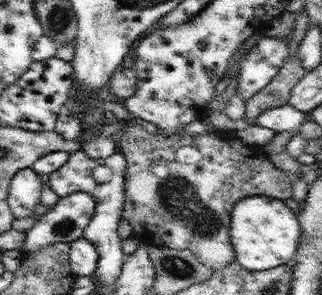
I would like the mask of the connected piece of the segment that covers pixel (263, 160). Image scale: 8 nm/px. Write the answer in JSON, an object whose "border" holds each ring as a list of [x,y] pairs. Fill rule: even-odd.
{"border":[[[125,121],[127,127],[122,131],[121,137],[119,138],[119,150],[126,160],[126,174],[125,174],[125,202],[122,218],[127,220],[131,227],[133,227],[134,238],[142,241],[143,243],[155,245],[158,247],[167,247],[175,249],[189,249],[193,251],[198,259],[211,270],[219,270],[225,268],[228,264],[231,264],[236,260],[236,254],[230,241],[230,214],[232,213],[233,207],[236,202],[243,200],[248,196],[268,196],[273,198],[280,198],[284,201],[288,198],[293,198],[293,177],[288,173],[284,173],[281,169],[277,168],[273,162],[269,159],[267,152],[261,145],[249,145],[244,144],[235,136],[233,133],[222,133],[222,132],[211,132],[199,135],[191,135],[191,133],[176,133],[171,136],[153,135],[139,122]]]}

